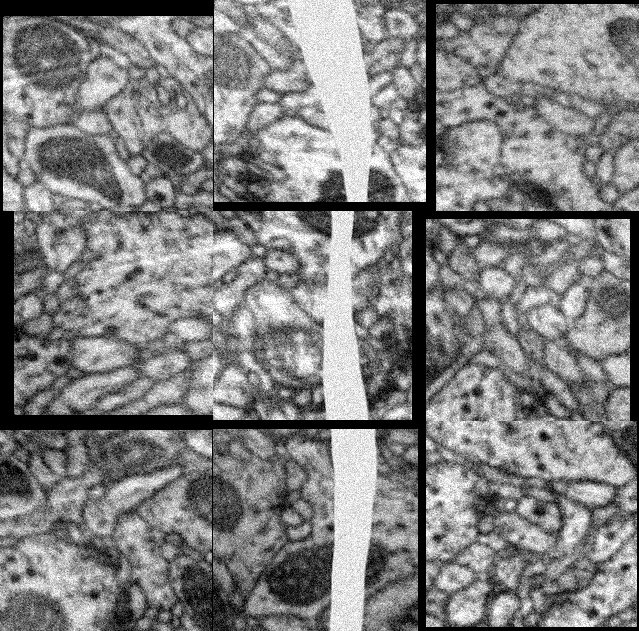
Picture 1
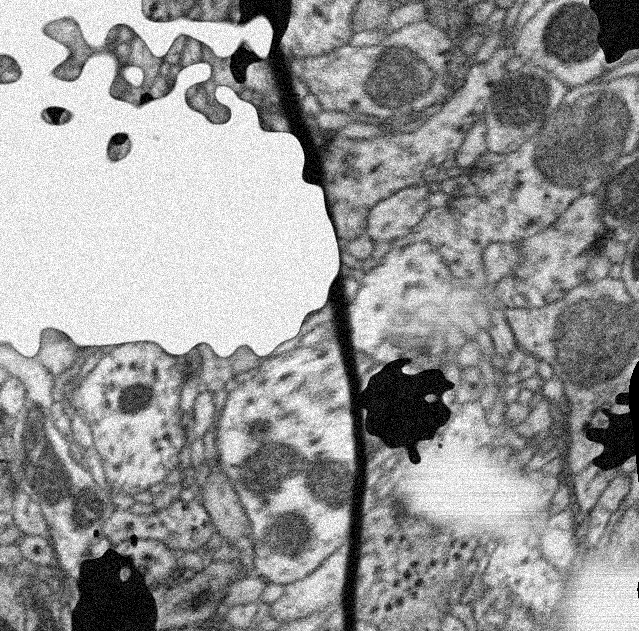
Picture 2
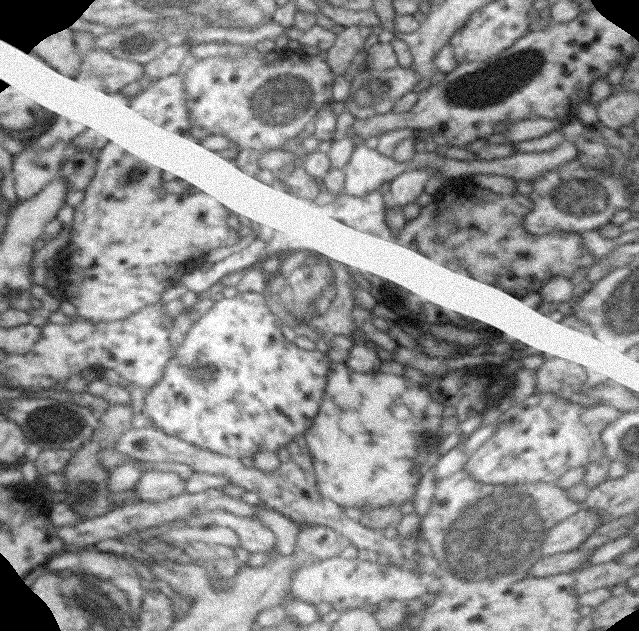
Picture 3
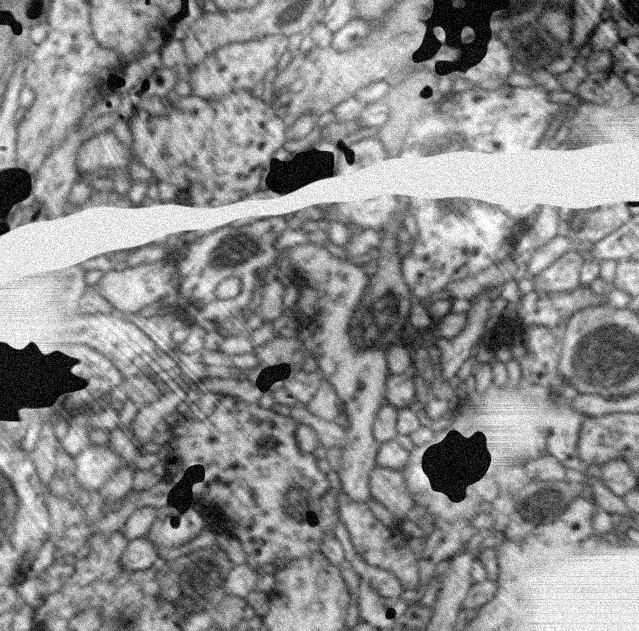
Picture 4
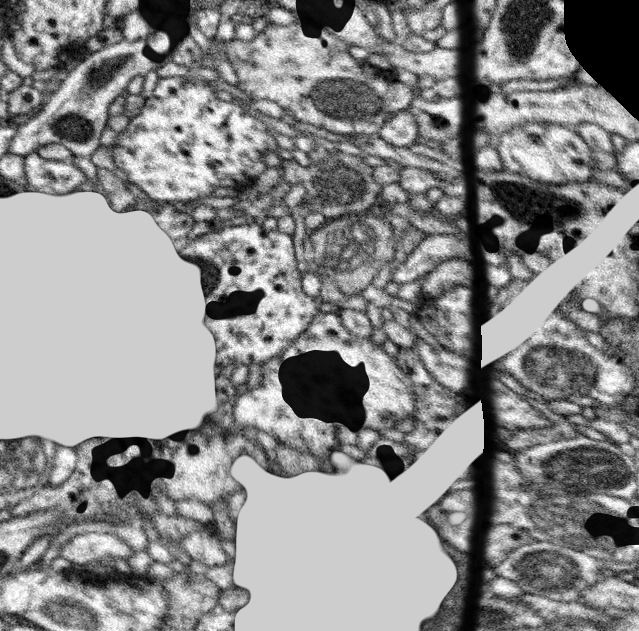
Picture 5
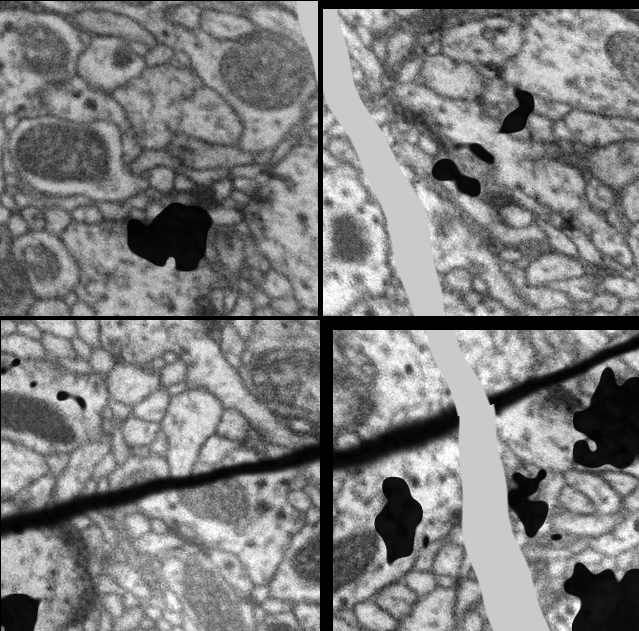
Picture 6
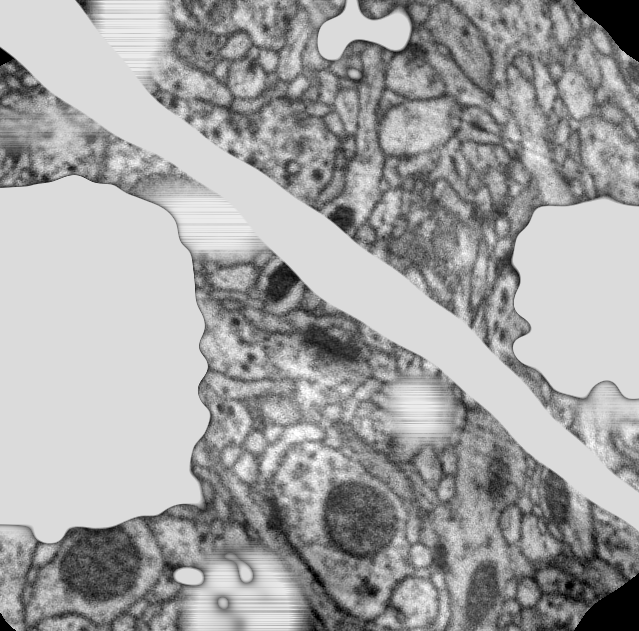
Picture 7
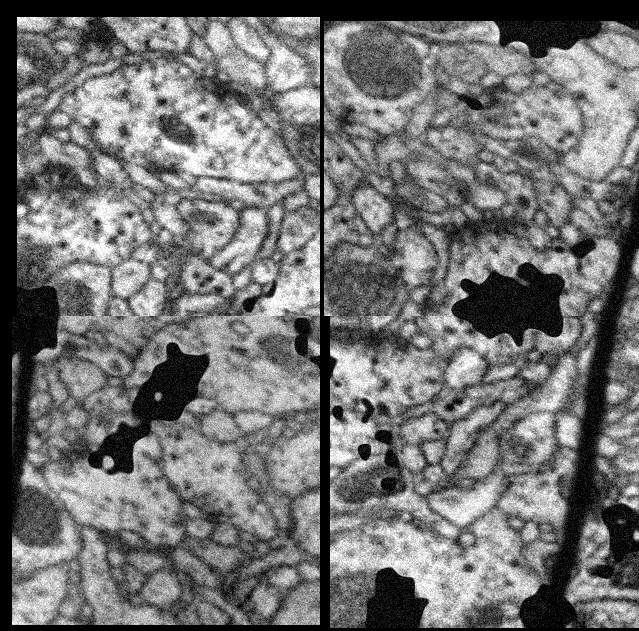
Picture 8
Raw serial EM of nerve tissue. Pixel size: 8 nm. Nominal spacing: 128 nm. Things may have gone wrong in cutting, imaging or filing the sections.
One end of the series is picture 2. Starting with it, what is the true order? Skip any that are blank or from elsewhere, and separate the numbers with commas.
2, 5, 3, 6, 1, 8, 4, 7

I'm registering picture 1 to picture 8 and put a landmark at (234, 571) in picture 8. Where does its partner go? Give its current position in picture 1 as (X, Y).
(549, 266)

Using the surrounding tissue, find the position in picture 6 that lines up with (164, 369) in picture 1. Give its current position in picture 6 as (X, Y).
(159, 407)

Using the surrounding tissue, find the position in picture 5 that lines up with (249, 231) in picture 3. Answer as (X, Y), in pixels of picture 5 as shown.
(304, 179)

